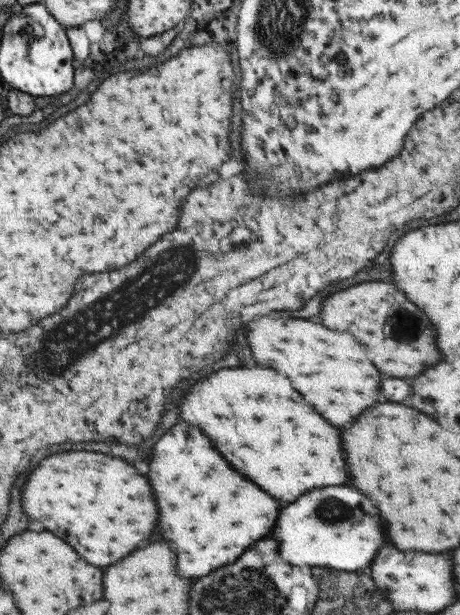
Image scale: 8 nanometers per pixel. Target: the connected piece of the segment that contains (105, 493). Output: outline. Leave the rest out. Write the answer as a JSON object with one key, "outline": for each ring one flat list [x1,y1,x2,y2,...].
{"outline":[[91,451,57,453,47,461,43,459,37,469,33,469,29,483,23,487,23,509,33,521,41,521,47,531,53,531,61,539,67,539,71,547,79,551,91,565,109,567,133,553,143,541,147,541,159,519,159,507,147,477,139,475,133,465,119,457,109,457]]}

